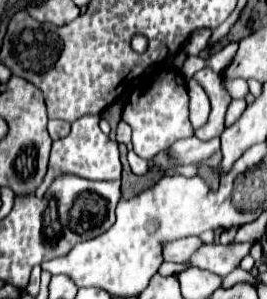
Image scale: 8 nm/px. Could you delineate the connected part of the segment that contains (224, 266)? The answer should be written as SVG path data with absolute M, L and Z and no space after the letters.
M203 243L199 251L187 261L189 265L197 265L201 269L209 269L221 277L239 267L241 259L251 251L251 243Z

